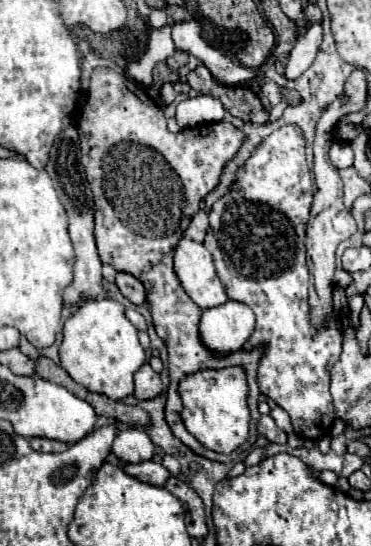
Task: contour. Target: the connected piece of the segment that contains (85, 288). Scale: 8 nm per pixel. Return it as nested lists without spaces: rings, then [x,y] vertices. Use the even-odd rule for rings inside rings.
[[[73,124],[67,126],[55,140],[51,154],[49,154],[49,164],[45,170],[53,178],[59,200],[69,216],[69,236],[75,246],[73,282],[65,288],[63,300],[67,304],[75,304],[75,302],[97,298],[103,292],[103,278],[101,278],[101,260],[97,256],[95,238],[93,238],[93,194],[91,194],[89,182],[87,182],[87,178],[81,170],[81,164],[79,164],[79,134]]]

